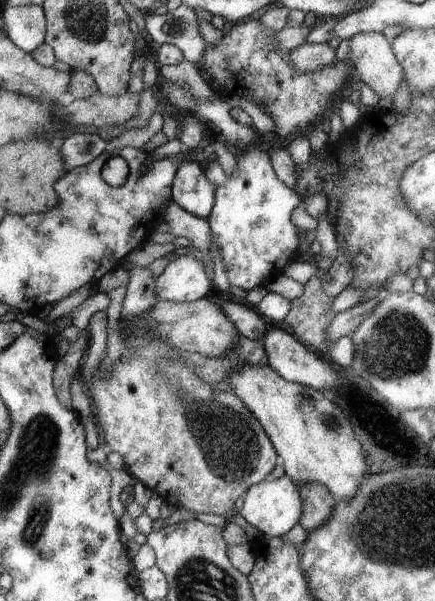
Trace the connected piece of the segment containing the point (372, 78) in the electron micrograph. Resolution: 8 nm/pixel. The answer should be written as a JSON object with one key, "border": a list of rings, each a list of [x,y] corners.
{"border":[[[361,32],[351,38],[349,47],[348,57],[354,63],[351,78],[369,85],[379,97],[391,99],[404,80],[391,43],[382,33]]]}

